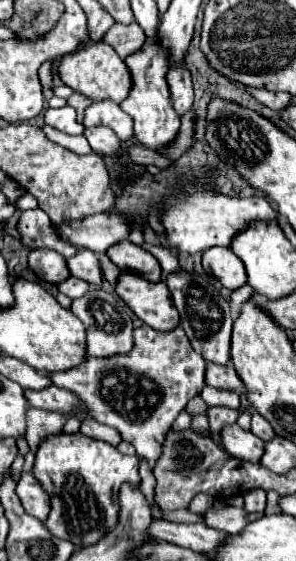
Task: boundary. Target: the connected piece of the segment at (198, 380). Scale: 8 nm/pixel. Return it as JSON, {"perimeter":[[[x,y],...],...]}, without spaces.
{"perimeter":[[[141,326],[133,332],[133,338],[135,346],[129,354],[111,358],[87,356],[85,364],[67,372],[49,374],[49,378],[55,386],[75,392],[91,410],[93,420],[119,430],[123,440],[135,446],[137,456],[145,460],[153,472],[167,430],[179,412],[185,410],[187,402],[199,396],[205,386],[207,362],[191,348],[181,326],[171,332]]]}

